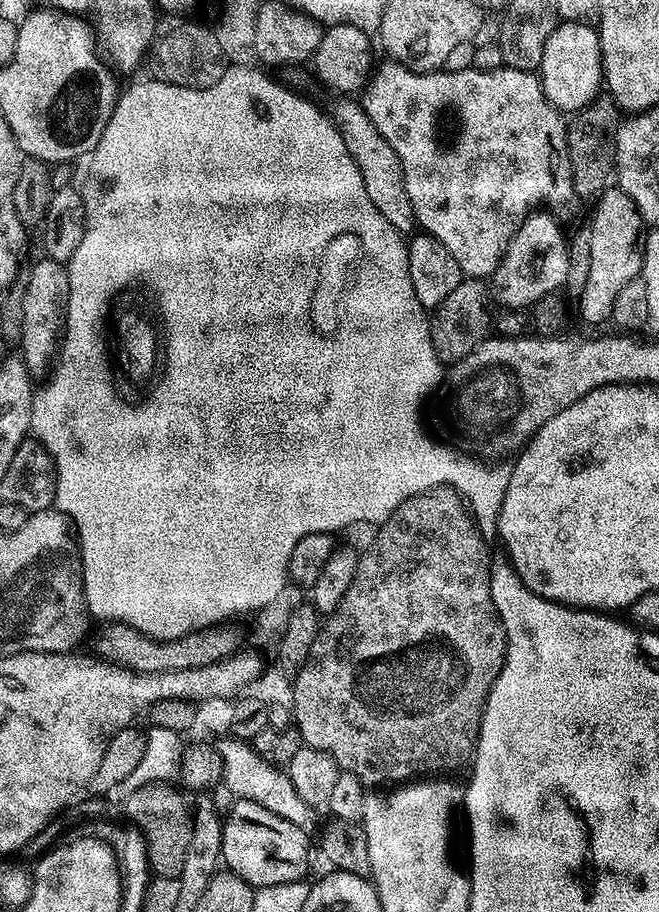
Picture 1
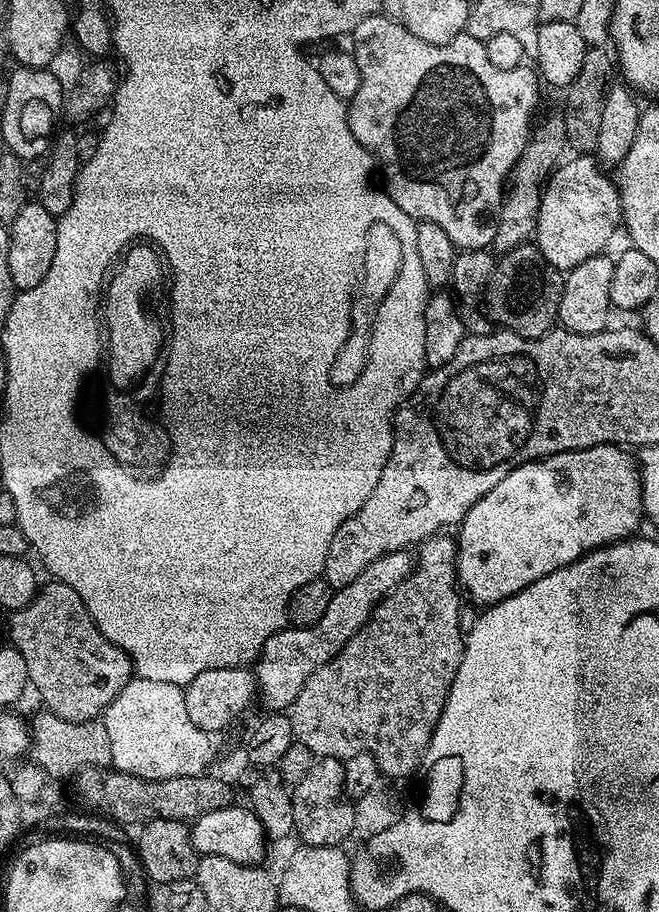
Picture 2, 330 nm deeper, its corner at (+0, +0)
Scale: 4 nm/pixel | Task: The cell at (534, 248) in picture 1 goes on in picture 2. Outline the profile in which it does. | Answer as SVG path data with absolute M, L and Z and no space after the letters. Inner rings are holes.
M576 154L571 158L573 160L565 159L553 171L541 191L538 226L534 237L534 243L546 258L546 262L550 262L550 266L554 266L558 271L565 274L574 266L586 262L586 258L601 255L607 249L614 230L621 227L622 224L620 219L620 190L616 187L615 179L611 175L608 177L603 172L605 169L595 155Z

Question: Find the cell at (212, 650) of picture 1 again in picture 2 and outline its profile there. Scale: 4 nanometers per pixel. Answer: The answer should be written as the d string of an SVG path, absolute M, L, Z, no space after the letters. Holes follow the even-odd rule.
M49 579L47 583L45 588L43 585L39 589L35 599L27 607L11 613L9 641L24 658L29 685L36 688L47 711L70 722L97 719L121 692L121 687L133 679L132 661L120 647L106 640L97 629L76 590L70 590L70 586L66 586L61 580Z

